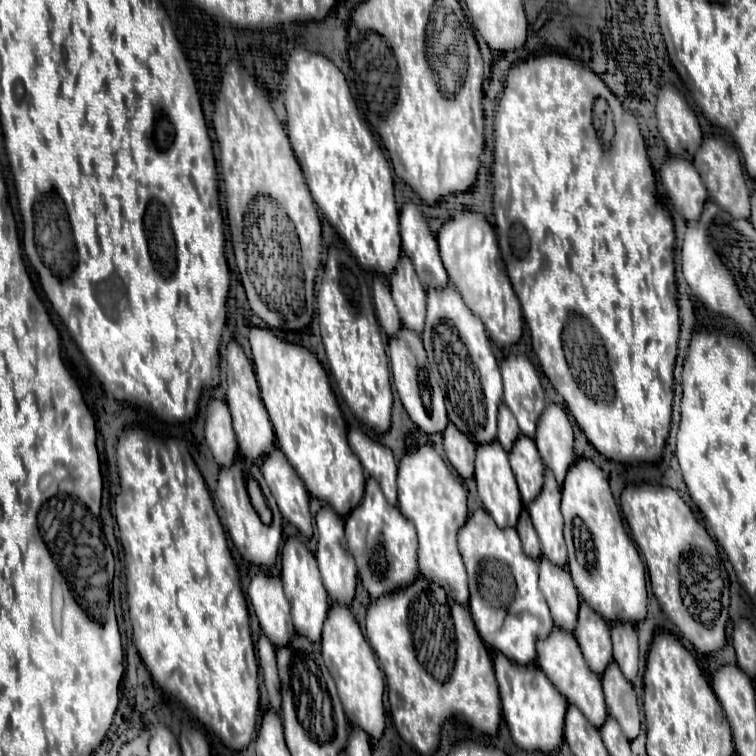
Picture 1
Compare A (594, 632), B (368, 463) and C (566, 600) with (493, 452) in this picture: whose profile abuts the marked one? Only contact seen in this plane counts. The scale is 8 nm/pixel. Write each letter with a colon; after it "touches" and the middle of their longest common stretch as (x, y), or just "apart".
A: apart
B: apart
C: apart

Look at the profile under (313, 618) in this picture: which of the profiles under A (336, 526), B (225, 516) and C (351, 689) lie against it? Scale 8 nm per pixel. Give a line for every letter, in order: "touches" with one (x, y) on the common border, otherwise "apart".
A: touches (321, 579)
B: touches (281, 547)
C: touches (323, 623)

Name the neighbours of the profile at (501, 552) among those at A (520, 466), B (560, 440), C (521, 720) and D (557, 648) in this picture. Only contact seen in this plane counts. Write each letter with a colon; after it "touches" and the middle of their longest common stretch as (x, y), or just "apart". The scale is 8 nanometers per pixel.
A: apart
B: apart
C: touches (513, 660)
D: touches (537, 644)

